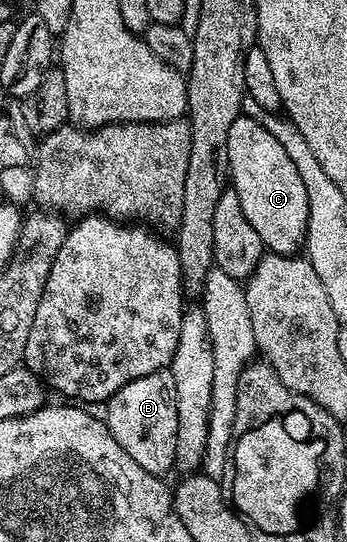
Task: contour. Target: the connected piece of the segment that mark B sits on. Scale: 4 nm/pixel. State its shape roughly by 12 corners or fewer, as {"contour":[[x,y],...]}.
{"contour":[[170,369],[129,380],[105,403],[113,440],[150,474],[177,452]]}

